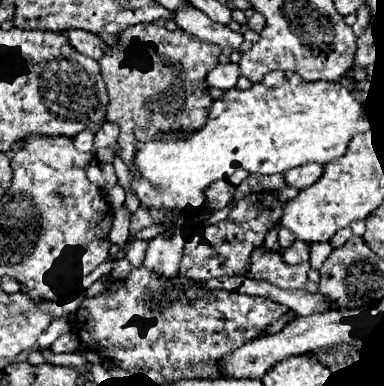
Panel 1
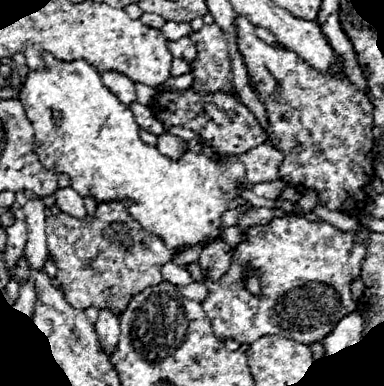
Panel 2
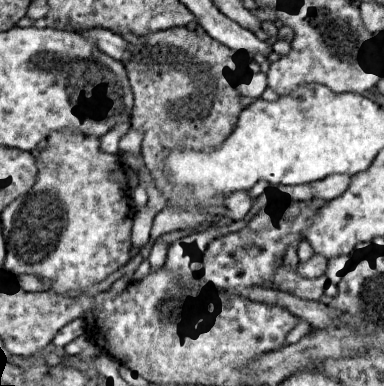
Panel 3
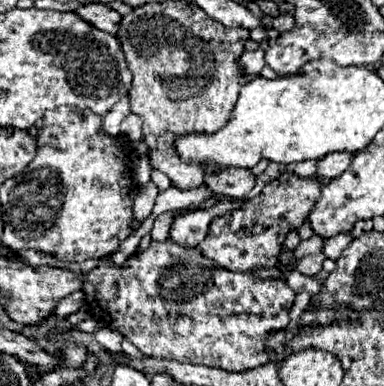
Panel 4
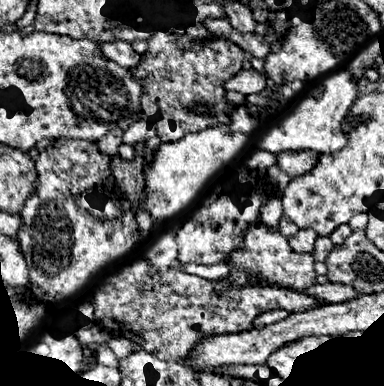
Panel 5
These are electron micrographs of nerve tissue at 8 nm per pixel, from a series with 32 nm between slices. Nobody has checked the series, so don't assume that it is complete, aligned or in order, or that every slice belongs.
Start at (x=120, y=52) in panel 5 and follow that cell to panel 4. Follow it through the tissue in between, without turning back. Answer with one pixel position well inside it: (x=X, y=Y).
(x=99, y=17)

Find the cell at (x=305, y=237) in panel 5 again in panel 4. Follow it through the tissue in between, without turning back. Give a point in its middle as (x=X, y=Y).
(x=311, y=247)

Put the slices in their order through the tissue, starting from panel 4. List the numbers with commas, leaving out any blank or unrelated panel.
4, 3, 1, 2, 5

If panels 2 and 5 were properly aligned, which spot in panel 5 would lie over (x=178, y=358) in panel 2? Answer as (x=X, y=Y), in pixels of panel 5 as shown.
(x=57, y=93)

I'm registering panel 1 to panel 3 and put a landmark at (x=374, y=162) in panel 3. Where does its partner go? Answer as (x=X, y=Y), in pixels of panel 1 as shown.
(x=350, y=147)

